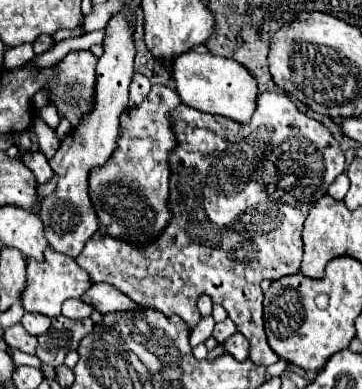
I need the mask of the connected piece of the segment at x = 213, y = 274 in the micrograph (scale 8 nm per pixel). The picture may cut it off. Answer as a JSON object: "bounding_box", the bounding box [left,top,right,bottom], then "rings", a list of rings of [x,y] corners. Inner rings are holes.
{"bounding_box":[75,92,345,366],"rings":[[[279,92],[259,94],[255,114],[249,122],[203,114],[181,104],[171,112],[171,128],[177,140],[175,150],[169,154],[169,208],[173,218],[167,228],[163,228],[163,234],[147,246],[127,246],[127,242],[103,234],[103,228],[99,226],[97,234],[89,238],[75,260],[83,270],[87,270],[91,282],[113,284],[133,302],[157,308],[165,316],[177,314],[189,324],[189,328],[195,328],[199,322],[197,298],[201,294],[209,294],[213,304],[227,308],[227,314],[235,322],[237,330],[249,340],[249,360],[263,366],[275,364],[279,356],[267,344],[263,319],[264,294],[259,284],[265,278],[275,280],[299,272],[303,256],[303,222],[311,206],[327,194],[329,184],[345,172],[345,156],[337,140],[321,122],[299,112],[289,96]],[[269,186],[275,186],[273,194],[269,194]]]}

